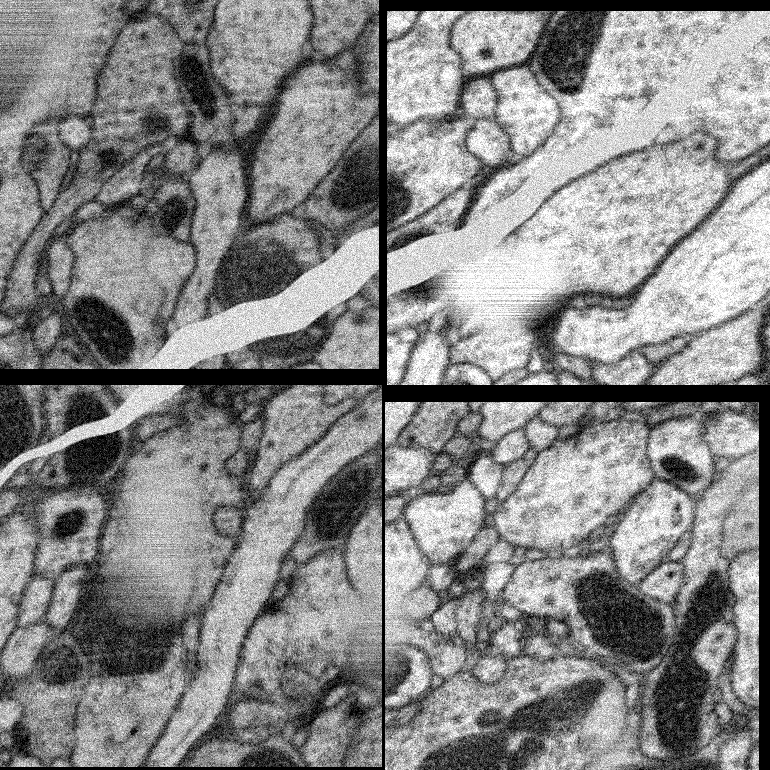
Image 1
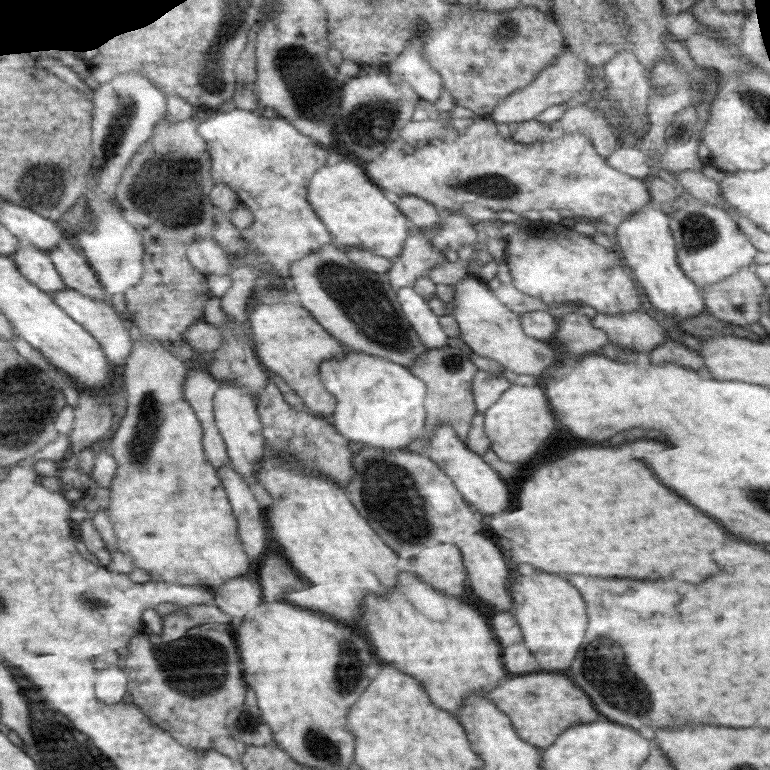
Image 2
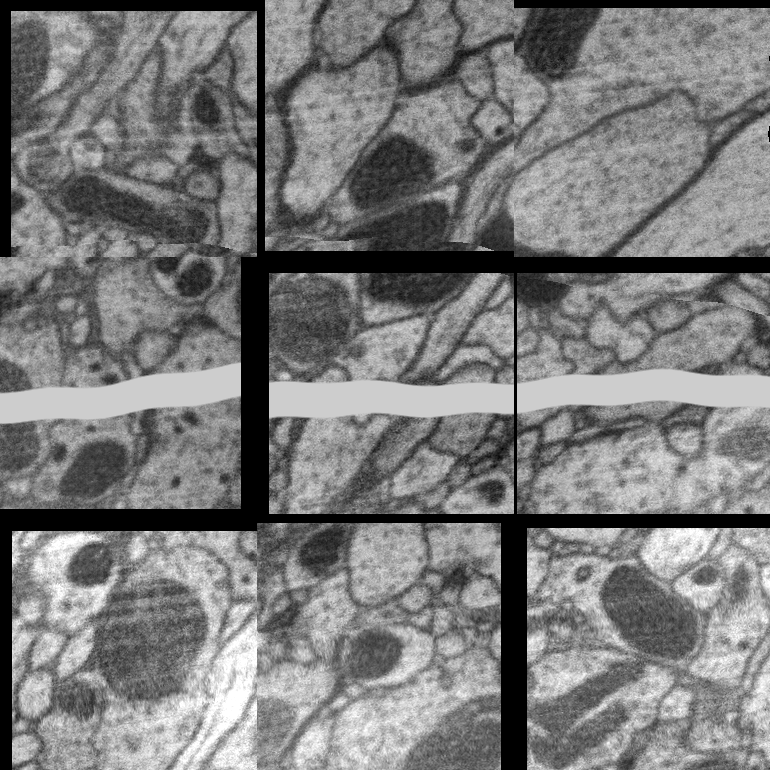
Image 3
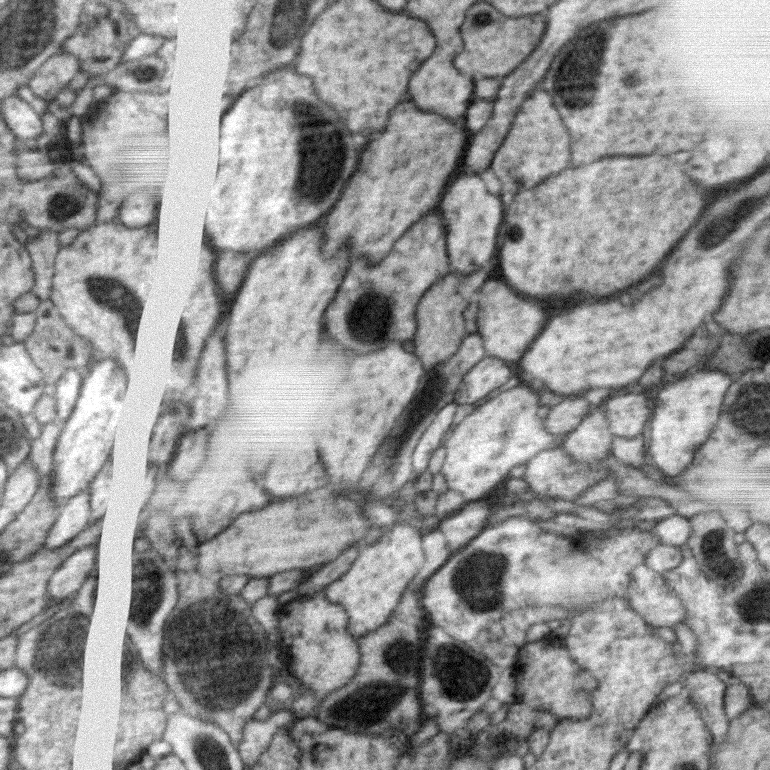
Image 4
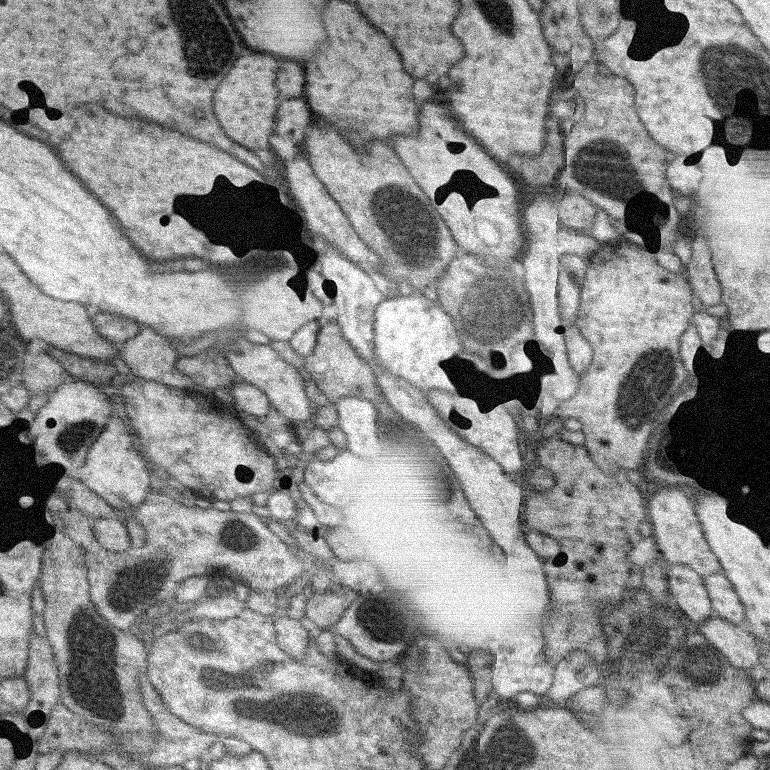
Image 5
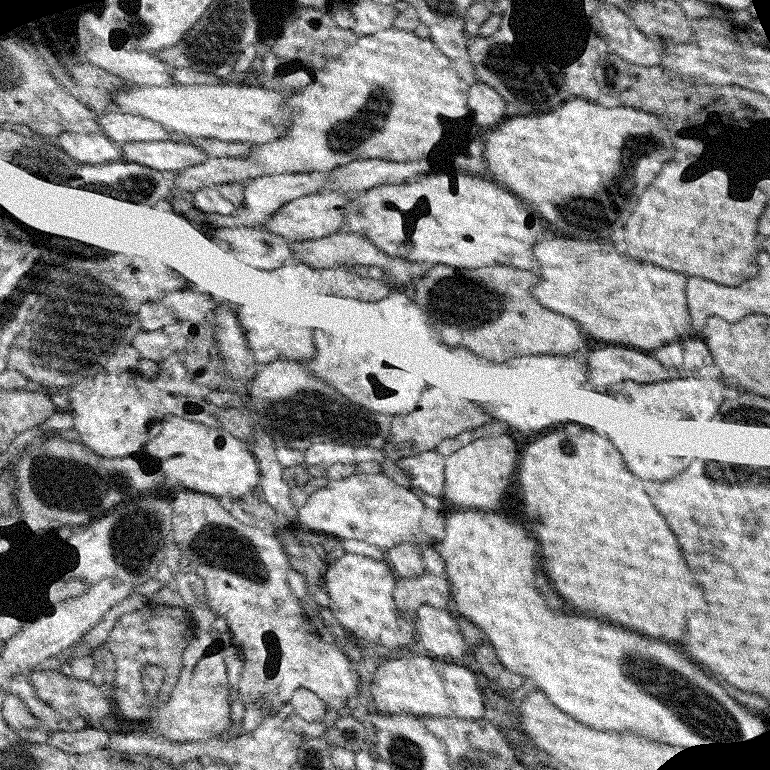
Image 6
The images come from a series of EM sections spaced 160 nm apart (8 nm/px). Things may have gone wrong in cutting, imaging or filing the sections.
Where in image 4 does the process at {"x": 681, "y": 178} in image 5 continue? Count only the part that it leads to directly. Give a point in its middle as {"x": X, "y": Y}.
{"x": 24, "y": 121}

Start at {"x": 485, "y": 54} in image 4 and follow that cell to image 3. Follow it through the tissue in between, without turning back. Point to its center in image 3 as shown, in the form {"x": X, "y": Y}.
{"x": 490, "y": 11}

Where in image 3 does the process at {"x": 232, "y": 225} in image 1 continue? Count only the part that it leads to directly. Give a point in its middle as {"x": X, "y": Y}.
{"x": 241, "y": 181}

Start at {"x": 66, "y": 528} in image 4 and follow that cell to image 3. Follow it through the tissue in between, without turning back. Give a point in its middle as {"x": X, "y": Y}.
{"x": 50, "y": 643}

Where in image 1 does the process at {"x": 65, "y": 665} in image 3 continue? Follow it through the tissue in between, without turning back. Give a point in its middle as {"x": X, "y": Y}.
{"x": 68, "y": 590}

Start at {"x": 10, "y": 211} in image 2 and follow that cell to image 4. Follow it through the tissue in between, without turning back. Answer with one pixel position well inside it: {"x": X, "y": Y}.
{"x": 73, "y": 574}

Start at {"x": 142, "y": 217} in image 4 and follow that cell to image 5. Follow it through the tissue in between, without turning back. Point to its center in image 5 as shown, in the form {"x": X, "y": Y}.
{"x": 571, "y": 211}

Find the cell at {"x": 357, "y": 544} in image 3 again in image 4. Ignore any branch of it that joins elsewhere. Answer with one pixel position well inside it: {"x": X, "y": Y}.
{"x": 369, "y": 591}

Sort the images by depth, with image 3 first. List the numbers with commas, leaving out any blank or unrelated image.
3, 1, 5, 2, 6, 4

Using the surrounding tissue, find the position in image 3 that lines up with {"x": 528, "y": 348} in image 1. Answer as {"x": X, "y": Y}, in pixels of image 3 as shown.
{"x": 534, "y": 325}

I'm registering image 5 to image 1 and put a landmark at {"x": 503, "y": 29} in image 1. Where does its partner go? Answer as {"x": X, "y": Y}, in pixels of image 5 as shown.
{"x": 266, "y": 9}

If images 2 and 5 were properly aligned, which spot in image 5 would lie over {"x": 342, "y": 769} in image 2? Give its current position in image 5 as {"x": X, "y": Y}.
{"x": 488, "y": 4}

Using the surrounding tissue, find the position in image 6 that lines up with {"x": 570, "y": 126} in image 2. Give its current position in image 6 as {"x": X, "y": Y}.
{"x": 252, "y": 681}

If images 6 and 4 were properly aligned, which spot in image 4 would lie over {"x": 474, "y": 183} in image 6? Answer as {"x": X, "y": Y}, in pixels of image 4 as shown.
{"x": 266, "y": 249}

